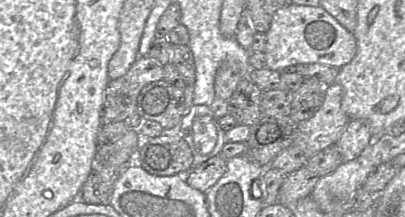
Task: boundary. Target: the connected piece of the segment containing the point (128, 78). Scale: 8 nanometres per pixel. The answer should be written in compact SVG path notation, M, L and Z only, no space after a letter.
M149 55L138 56L129 70L121 77L109 80L105 89L105 98L102 109L102 124L119 121L136 121L139 125L143 118L137 115L137 98L141 90L151 82L163 79L163 66Z

